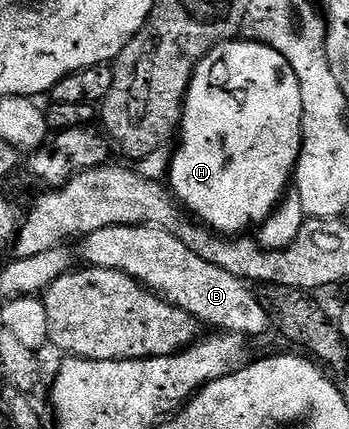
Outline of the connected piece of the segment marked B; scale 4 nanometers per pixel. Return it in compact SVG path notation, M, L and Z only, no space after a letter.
M148 224L112 226L89 233L82 242L82 256L86 259L83 261L87 265L95 268L111 268L128 274L134 280L146 285L150 291L163 296L170 304L195 316L199 325L211 324L214 327L211 329L217 330L219 333L235 332L236 335L247 338L262 336L265 334L266 328L268 330L271 327L264 306L260 304L255 289L247 281L228 274L228 270L220 270L220 266L212 266L212 262L204 262L204 258L200 258L195 252L188 250L188 246L184 246L184 242L168 230L152 228Z

